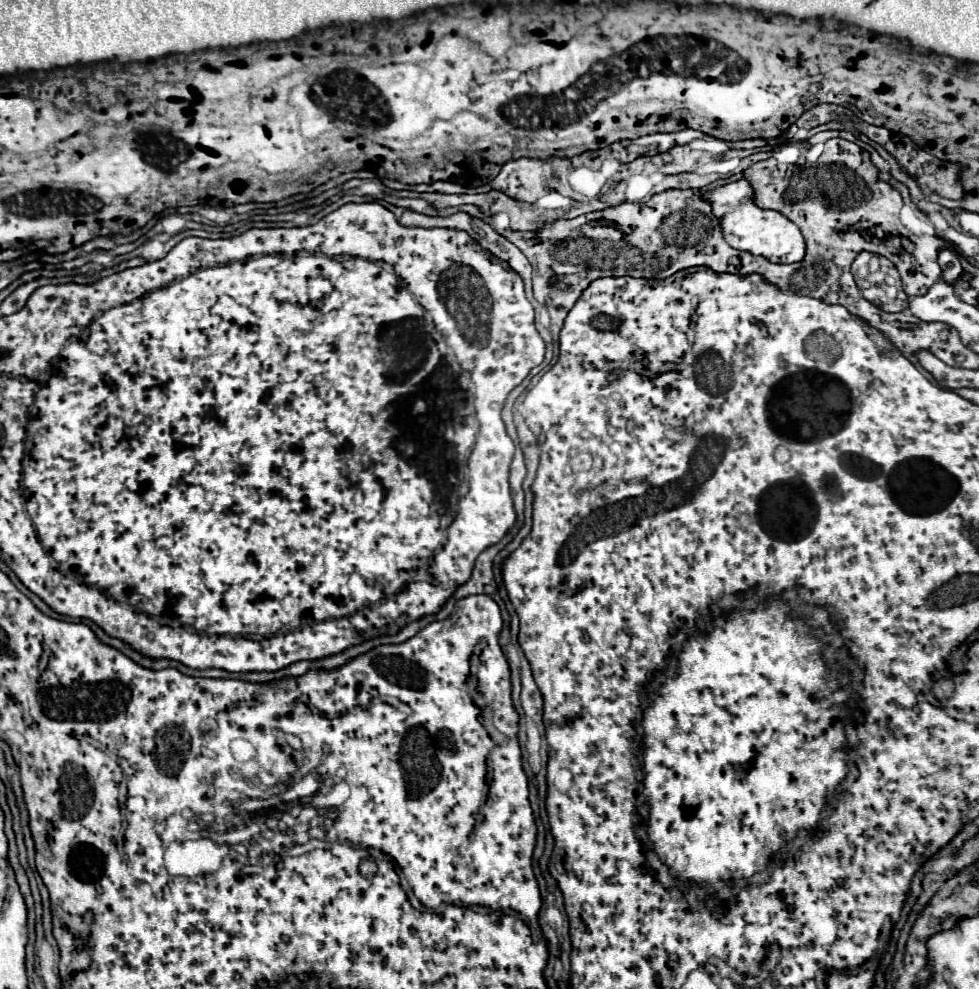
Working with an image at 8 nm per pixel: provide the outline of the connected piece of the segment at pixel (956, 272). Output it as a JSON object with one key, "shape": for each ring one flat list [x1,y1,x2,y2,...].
{"shape":[[943,249,943,251,939,251,939,265,943,271,943,281,949,285,955,285,957,277,961,277,961,269,963,269,959,255,949,249]]}

